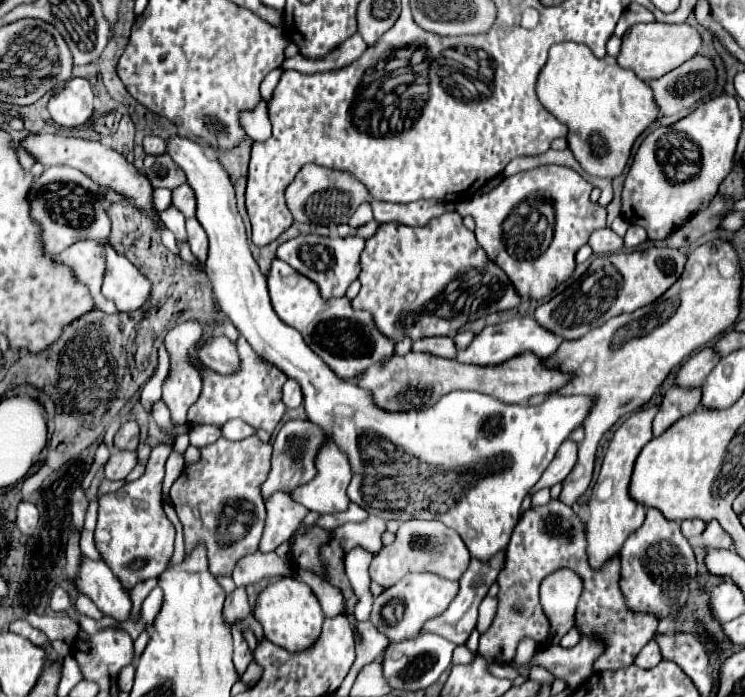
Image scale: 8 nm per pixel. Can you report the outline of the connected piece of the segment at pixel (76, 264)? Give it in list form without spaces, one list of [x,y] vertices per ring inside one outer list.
[[[79,240],[57,256],[59,262],[69,264],[75,276],[89,286],[95,304],[107,314],[119,314],[115,304],[101,294],[103,274],[105,274],[105,244],[107,240]]]

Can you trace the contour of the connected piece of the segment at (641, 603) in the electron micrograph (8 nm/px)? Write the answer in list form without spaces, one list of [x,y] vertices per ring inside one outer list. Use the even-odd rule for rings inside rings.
[[[649,508],[643,526],[633,532],[623,544],[621,552],[621,592],[625,596],[625,606],[637,612],[653,614],[655,618],[665,618],[673,610],[685,606],[689,598],[689,580],[697,576],[695,554],[687,538],[681,534],[677,522],[669,522],[659,510]]]

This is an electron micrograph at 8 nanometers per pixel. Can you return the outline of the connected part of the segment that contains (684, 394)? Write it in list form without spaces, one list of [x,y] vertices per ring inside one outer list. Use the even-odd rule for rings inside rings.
[[[671,386],[667,394],[663,396],[663,402],[659,406],[659,412],[653,420],[653,434],[663,434],[671,424],[675,424],[679,418],[695,412],[695,408],[701,404],[701,390],[693,388],[679,388]]]

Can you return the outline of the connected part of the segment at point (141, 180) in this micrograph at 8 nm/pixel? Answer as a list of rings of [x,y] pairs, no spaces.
[[[35,134],[27,136],[21,146],[25,146],[43,166],[53,166],[53,164],[65,164],[71,168],[77,168],[85,174],[91,176],[93,182],[101,184],[103,188],[113,188],[115,192],[131,198],[137,208],[141,208],[153,222],[159,218],[157,210],[153,210],[153,198],[151,198],[151,184],[149,180],[133,166],[129,164],[119,152],[109,148],[103,142],[91,142],[83,138],[73,138],[73,136],[59,136],[59,134]]]

